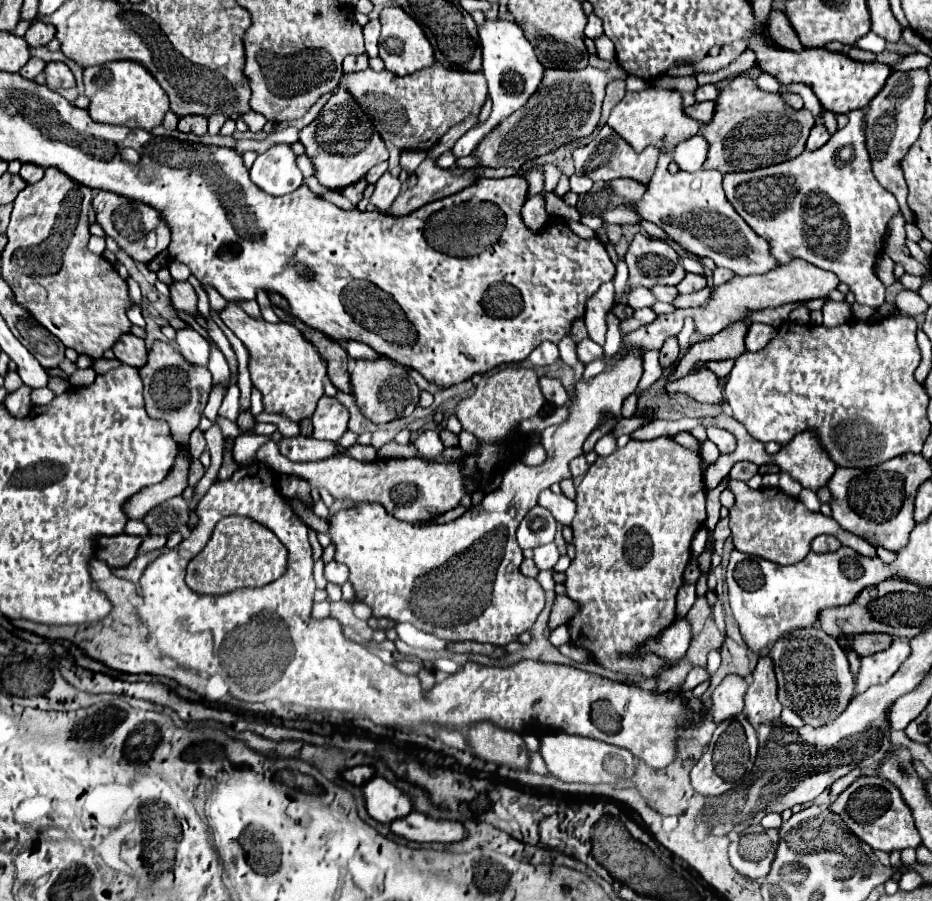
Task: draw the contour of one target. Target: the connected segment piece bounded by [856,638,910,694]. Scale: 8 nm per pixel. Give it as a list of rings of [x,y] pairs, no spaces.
[[[894,638],[890,648],[862,658],[862,668],[856,678],[856,692],[865,692],[874,686],[887,682],[910,656],[910,642],[904,638]]]

